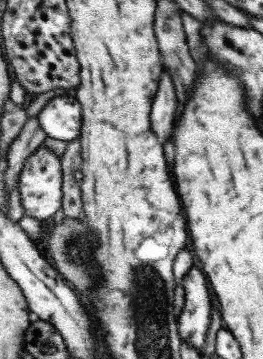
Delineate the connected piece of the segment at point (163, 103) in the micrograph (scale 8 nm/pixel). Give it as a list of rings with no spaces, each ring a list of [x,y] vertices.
[[[164,64],[164,68],[161,87],[153,104],[153,131],[158,134],[163,143],[168,142],[174,134],[174,120],[176,110],[178,110],[176,86],[166,64]]]

